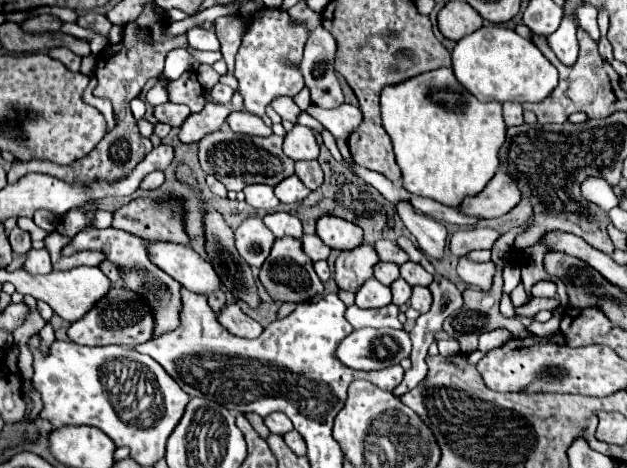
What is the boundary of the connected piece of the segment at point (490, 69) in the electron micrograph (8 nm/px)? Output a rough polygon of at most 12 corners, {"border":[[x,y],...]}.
{"border":[[484,25],[452,49],[480,101],[542,101],[556,67],[516,31]]}

